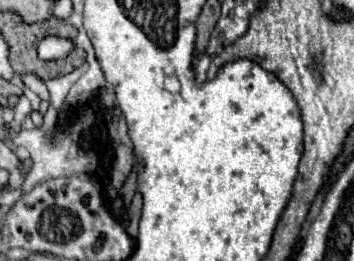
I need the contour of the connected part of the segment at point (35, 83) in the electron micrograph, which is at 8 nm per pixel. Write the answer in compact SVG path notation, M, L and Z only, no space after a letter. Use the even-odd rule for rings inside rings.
M24 74L22 80L24 80L24 84L26 84L30 90L34 90L34 92L40 96L40 110L38 110L38 112L44 116L46 110L48 110L48 104L50 104L50 102L48 102L48 90L46 90L44 82L33 74Z

